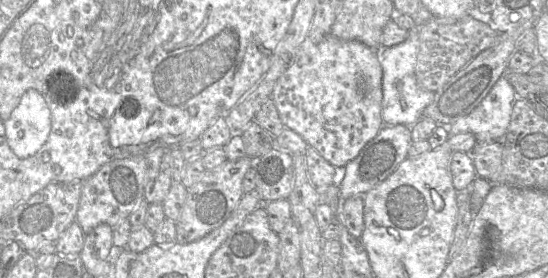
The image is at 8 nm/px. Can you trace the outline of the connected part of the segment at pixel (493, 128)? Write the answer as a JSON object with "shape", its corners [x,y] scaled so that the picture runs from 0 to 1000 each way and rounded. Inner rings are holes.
{"shape":[[[923,270],[914,273],[858,410],[818,453],[819,486],[858,475],[874,514],[916,507],[943,349]]]}

